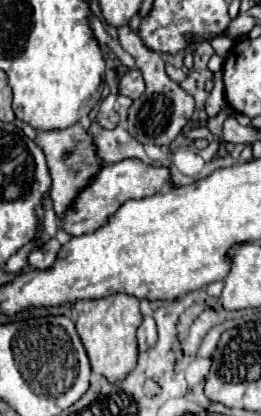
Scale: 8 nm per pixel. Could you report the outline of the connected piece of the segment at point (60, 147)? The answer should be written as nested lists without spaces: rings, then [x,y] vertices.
[[[74,124],[66,130],[50,130],[50,132],[38,132],[36,144],[44,150],[46,154],[46,164],[52,176],[52,186],[50,186],[50,196],[54,202],[54,212],[58,218],[62,218],[64,210],[72,204],[72,200],[78,196],[78,192],[94,178],[94,174],[102,168],[96,148],[92,144],[92,136],[88,130],[84,130],[80,124]]]

